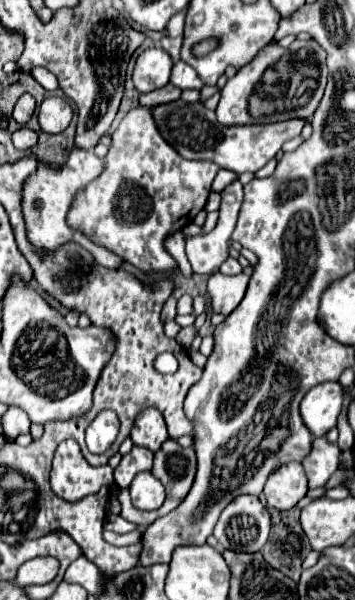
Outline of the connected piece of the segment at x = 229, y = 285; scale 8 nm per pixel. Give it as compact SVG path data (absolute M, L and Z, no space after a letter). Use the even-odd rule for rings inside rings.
M214 272L208 278L208 296L211 300L212 314L228 316L244 298L249 282L249 276L244 273L238 275L224 275Z

